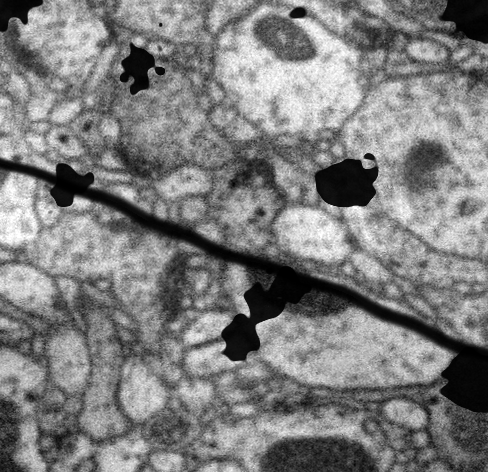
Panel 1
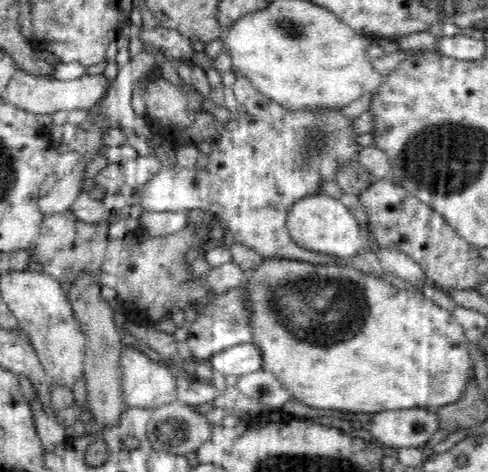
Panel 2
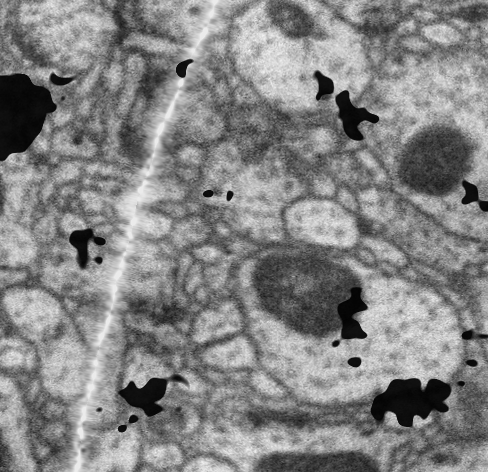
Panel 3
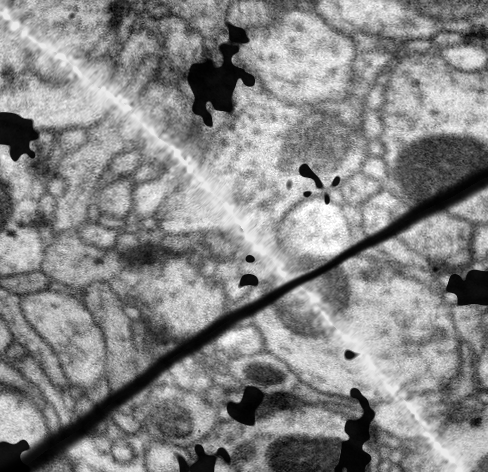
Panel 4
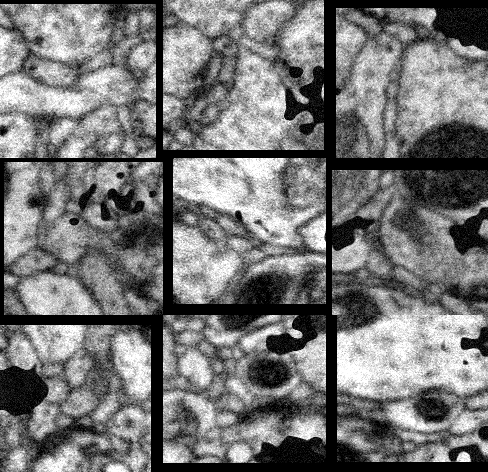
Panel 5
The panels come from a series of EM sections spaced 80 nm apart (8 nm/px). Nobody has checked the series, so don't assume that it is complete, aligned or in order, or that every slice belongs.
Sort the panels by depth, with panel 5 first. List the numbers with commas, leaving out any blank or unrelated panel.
5, 4, 2, 3, 1

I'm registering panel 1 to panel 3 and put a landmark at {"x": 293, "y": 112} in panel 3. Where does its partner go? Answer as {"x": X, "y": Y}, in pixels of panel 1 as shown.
{"x": 287, "y": 127}

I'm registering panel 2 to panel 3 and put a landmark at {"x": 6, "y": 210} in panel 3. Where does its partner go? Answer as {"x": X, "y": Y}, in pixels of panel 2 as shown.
{"x": 12, "y": 191}

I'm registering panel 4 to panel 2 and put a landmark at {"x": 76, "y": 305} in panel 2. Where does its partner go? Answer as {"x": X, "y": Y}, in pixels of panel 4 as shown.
{"x": 93, "y": 325}

